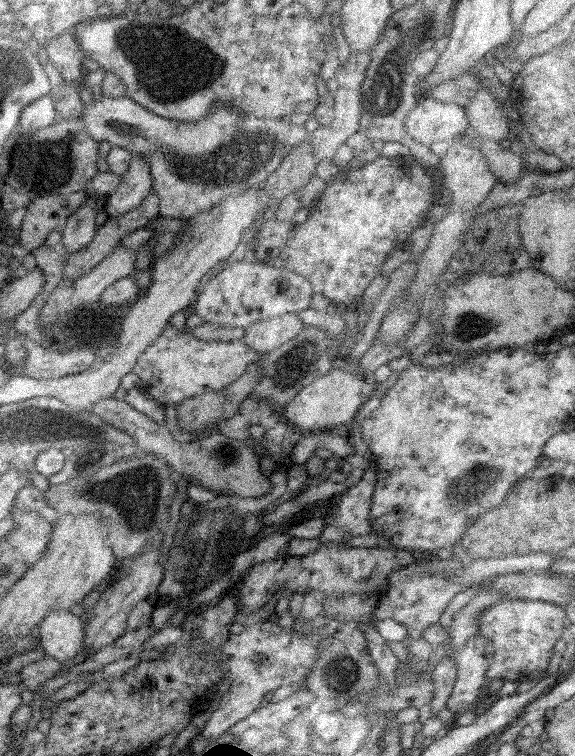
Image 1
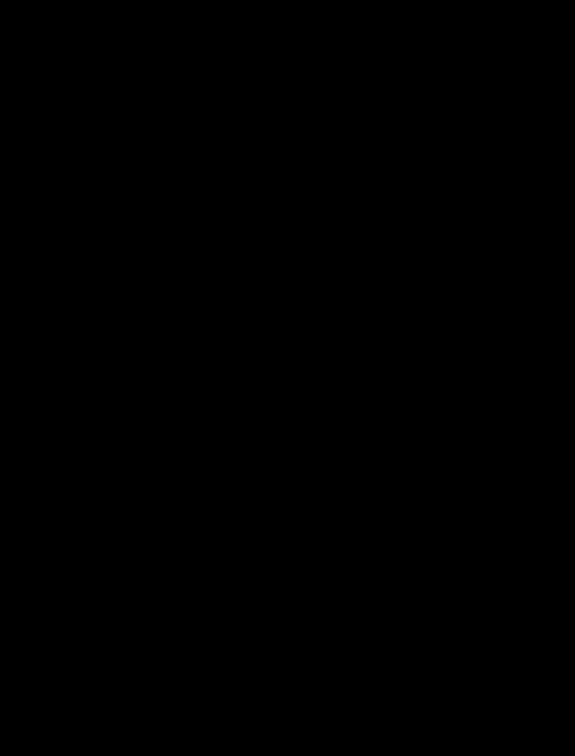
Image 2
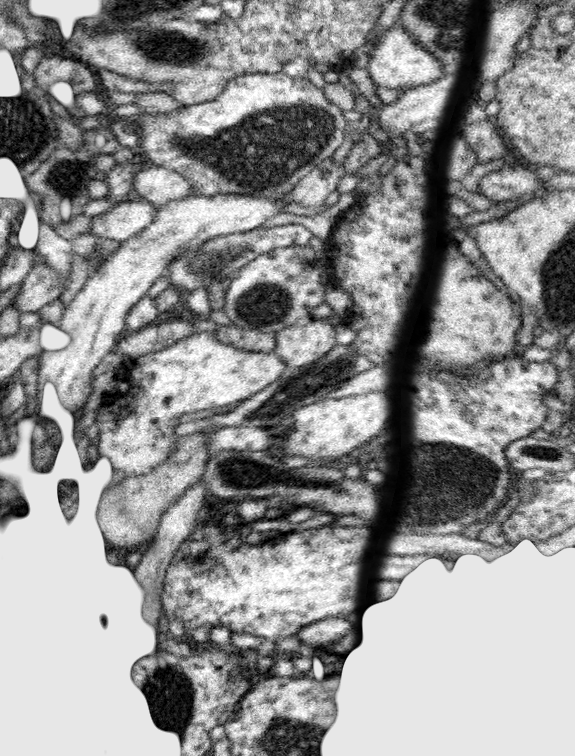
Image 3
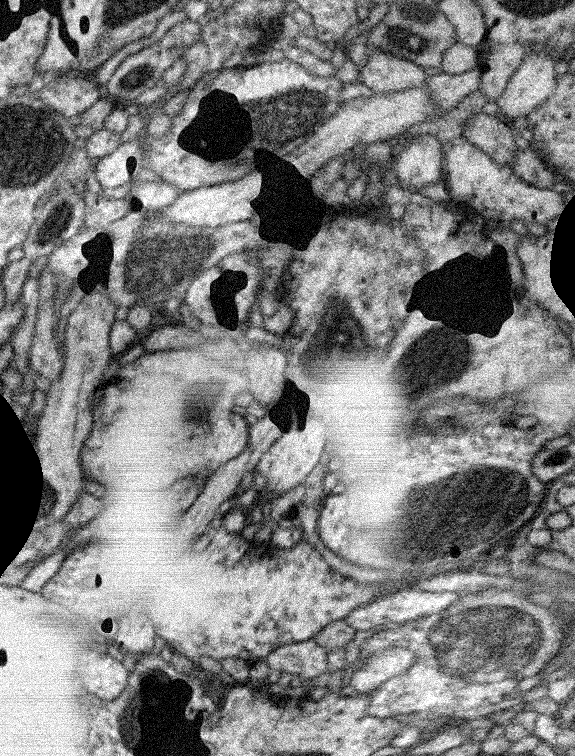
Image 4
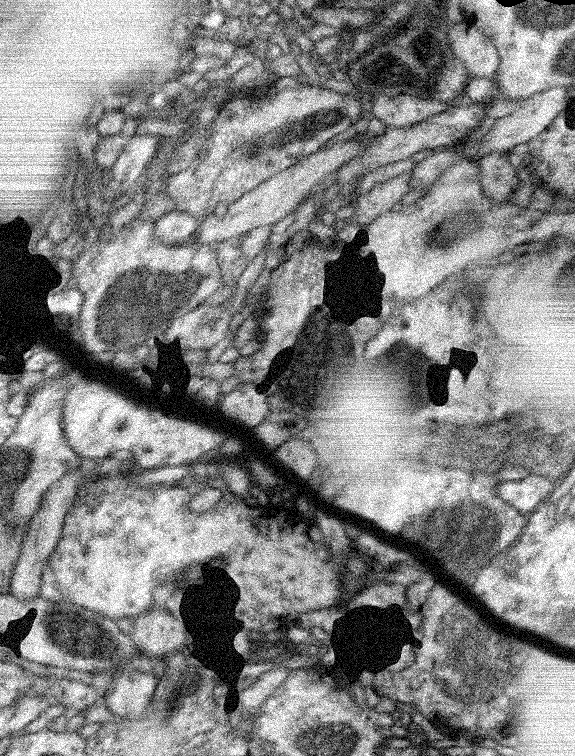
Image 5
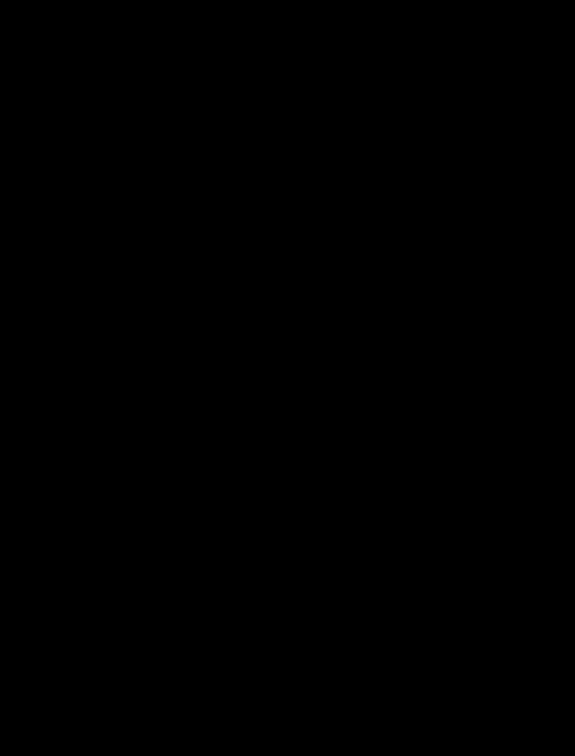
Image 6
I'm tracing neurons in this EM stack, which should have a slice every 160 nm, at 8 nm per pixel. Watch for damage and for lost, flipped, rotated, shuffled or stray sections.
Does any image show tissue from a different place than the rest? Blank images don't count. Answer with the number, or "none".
none

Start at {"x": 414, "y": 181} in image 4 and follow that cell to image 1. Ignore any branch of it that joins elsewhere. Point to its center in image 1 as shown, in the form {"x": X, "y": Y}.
{"x": 430, "y": 122}

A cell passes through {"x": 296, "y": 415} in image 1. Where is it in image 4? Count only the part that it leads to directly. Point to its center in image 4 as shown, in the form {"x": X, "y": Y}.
{"x": 301, "y": 448}

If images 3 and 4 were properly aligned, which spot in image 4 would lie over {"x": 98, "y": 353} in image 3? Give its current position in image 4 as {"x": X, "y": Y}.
{"x": 91, "y": 372}

